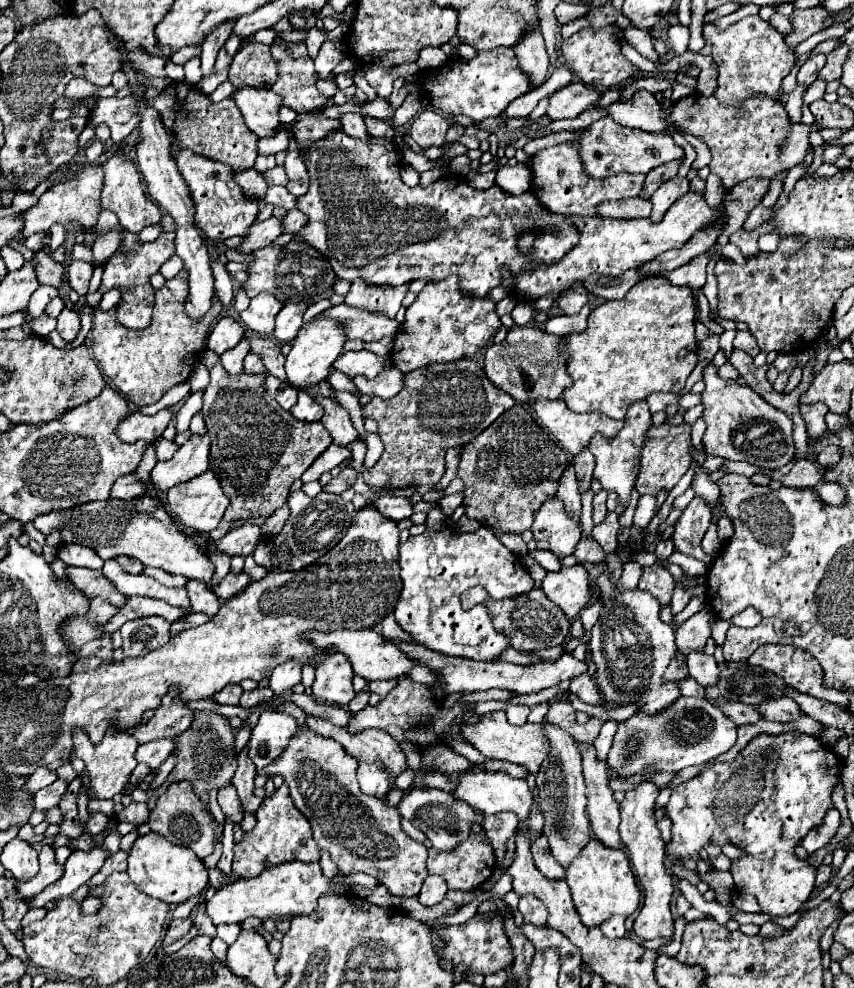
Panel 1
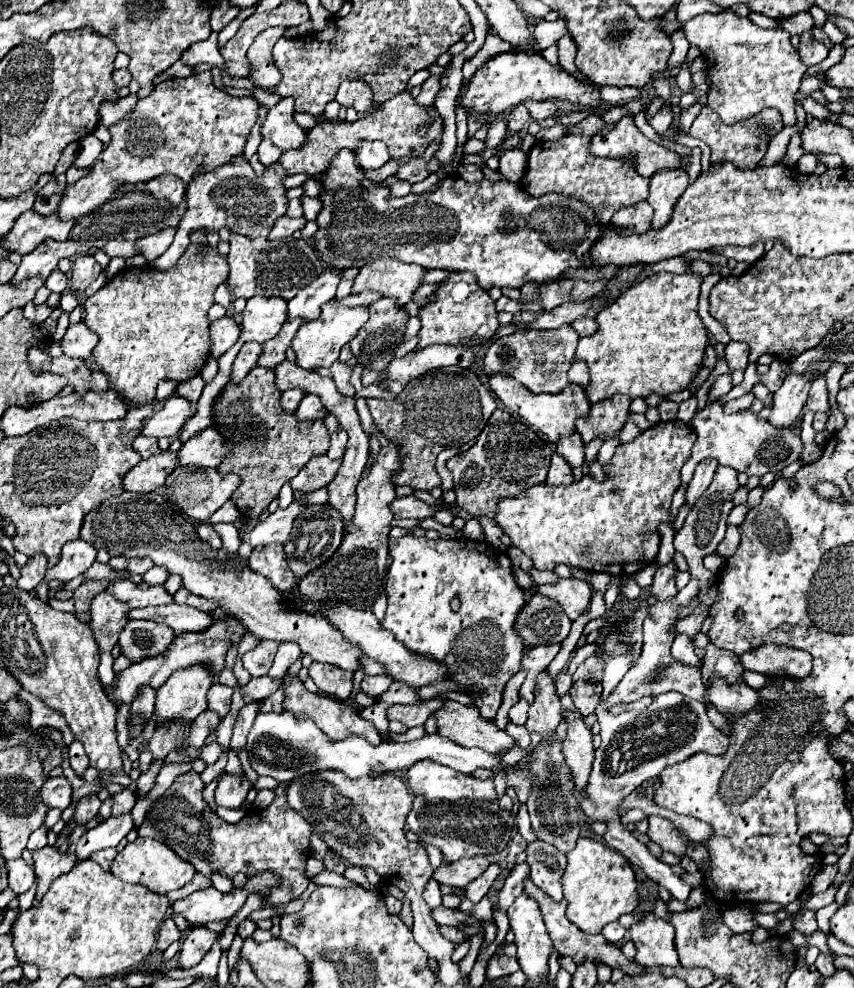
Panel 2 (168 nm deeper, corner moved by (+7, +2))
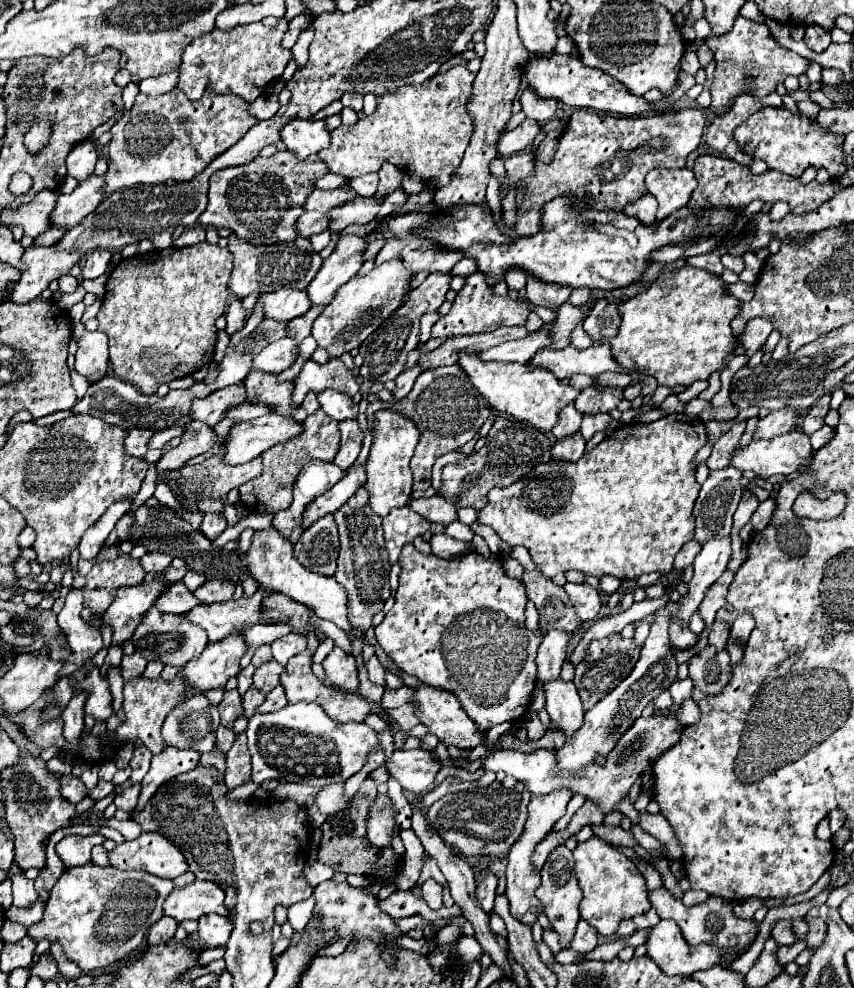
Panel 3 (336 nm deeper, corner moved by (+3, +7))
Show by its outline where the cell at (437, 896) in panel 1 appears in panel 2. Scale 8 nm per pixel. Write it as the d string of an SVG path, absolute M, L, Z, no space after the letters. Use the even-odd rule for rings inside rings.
M430 879L426 883L426 889L424 889L424 901L430 905L430 907L438 907L442 903L442 891L440 891L440 885Z

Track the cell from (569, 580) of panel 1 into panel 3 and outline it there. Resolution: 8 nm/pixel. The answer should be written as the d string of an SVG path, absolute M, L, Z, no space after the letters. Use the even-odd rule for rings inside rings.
M570 582L564 586L564 590L568 592L570 602L574 604L574 610L580 616L580 620L592 622L598 616L602 608L602 598L598 590L590 588L588 584L570 584Z

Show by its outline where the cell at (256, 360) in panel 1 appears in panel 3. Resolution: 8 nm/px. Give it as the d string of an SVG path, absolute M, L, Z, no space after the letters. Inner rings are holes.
M312 306L304 316L290 320L290 322L288 322L288 336L296 338L298 342L302 342L306 336L310 336L312 322L320 316L322 310L324 310L324 306Z

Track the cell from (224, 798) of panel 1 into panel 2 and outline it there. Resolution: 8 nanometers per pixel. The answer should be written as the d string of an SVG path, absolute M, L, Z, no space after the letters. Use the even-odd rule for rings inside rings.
M222 775L222 779L218 781L218 787L216 787L216 805L228 807L228 809L242 807L250 787L252 787L252 783L246 777Z

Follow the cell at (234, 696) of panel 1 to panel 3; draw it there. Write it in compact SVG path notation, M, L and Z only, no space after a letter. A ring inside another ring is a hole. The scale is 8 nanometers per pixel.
M230 690L224 694L224 700L218 704L220 710L220 718L222 718L222 726L232 728L234 720L244 716L244 708L242 708L242 698L238 694L238 690Z

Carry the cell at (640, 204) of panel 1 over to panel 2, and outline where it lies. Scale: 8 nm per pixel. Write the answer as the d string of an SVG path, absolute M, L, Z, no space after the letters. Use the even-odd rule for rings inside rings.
M640 201L636 205L620 209L612 217L612 225L616 227L630 227L632 231L648 231L650 229L650 219L652 219L652 207L646 201Z

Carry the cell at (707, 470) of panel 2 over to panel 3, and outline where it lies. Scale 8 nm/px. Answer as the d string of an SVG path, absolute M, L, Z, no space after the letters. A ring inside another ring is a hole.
M738 422L726 434L720 436L720 440L712 448L710 458L706 460L710 470L720 470L720 468L728 468L730 466L730 458L732 458L734 450L738 448L744 430L746 430L746 422Z

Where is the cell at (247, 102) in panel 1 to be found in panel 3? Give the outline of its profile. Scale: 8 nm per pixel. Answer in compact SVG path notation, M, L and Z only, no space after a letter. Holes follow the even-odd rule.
M292 120L280 134L286 148L294 152L298 160L306 160L310 154L318 154L330 146L330 132L322 120Z

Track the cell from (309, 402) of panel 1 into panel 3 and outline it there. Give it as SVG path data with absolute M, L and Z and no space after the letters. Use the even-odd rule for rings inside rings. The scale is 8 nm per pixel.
M324 390L318 394L318 402L322 406L322 410L342 422L342 420L356 420L358 418L358 406L354 406L352 402L352 396L344 394L344 392L338 392L338 390Z

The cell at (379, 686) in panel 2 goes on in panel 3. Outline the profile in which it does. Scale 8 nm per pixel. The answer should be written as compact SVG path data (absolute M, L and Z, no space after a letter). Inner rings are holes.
M372 656L368 662L366 662L366 668L368 668L368 674L370 674L370 680L374 684L380 684L380 686L386 686L384 682L384 676L386 676L386 670L382 668L382 664L378 662L376 656Z

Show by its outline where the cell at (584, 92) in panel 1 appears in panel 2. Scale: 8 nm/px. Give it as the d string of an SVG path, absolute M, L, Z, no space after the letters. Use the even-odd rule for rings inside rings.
M550 99L550 101L526 101L524 105L528 107L530 117L536 122L542 121L542 119L554 117L556 111L558 111L554 99Z

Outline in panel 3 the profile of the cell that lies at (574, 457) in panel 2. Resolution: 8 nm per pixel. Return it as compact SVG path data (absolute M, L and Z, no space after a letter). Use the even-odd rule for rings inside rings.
M568 404L564 410L560 410L558 424L552 428L552 434L556 438L576 434L576 432L580 432L580 422L582 422L582 414L574 408L574 404Z

